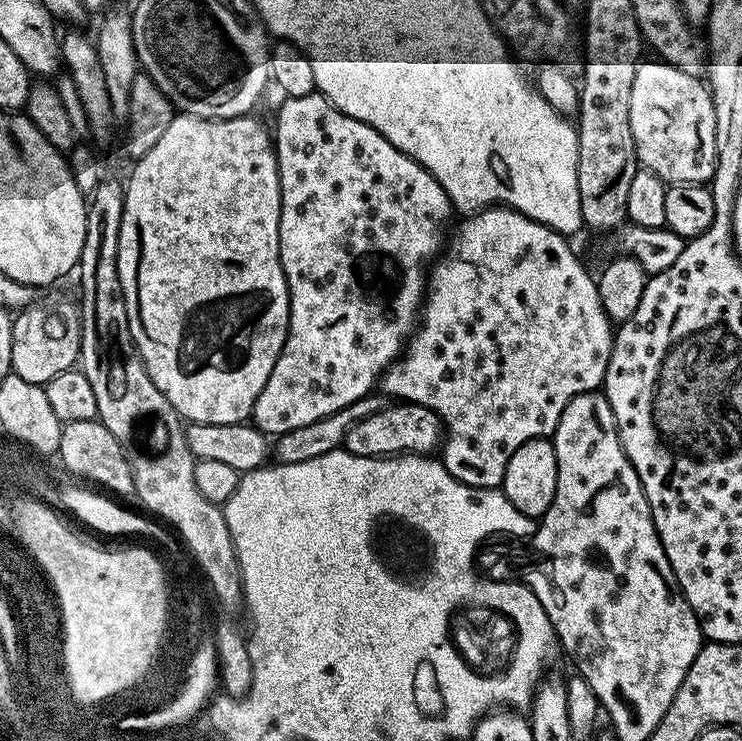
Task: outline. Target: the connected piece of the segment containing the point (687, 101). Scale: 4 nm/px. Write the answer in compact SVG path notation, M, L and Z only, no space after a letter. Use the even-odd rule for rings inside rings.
M645 59L637 67L634 74L634 86L630 90L630 131L634 133L634 146L639 167L658 174L658 178L668 186L673 184L707 185L712 179L716 165L712 93L697 77L686 74L659 59L651 59Z

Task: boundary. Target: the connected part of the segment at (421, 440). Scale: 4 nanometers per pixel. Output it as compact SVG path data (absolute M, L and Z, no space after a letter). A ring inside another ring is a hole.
M392 402L374 414L354 422L346 434L343 451L355 456L398 456L401 454L432 454L441 447L442 425L438 414L421 404Z

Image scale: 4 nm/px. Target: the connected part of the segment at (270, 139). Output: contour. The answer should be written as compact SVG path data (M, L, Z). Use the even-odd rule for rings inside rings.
M183 114L173 115L170 127L158 138L158 143L148 151L142 154L142 158L131 165L132 173L126 176L126 187L124 189L124 209L122 210L122 230L118 234L118 270L114 273L118 283L118 289L124 295L126 302L126 314L132 337L132 343L135 351L139 353L140 363L150 374L154 386L166 394L170 406L174 406L176 413L185 421L193 424L243 424L252 415L252 407L262 394L262 386L266 386L266 378L270 378L270 370L274 370L274 362L278 362L282 346L288 337L288 279L284 277L282 262L280 261L280 175L276 165L276 149L274 147L274 136L262 121L256 117L256 114L239 116L238 118L226 118L225 120L211 120L210 118L198 118L197 116L185 116Z

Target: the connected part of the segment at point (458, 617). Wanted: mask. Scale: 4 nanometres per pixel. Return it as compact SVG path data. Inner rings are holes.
M463 604L448 608L444 640L448 640L452 656L456 656L472 676L480 680L500 680L500 676L508 676L516 661L516 652L520 649L520 624L516 624L516 616L504 612L504 608Z

